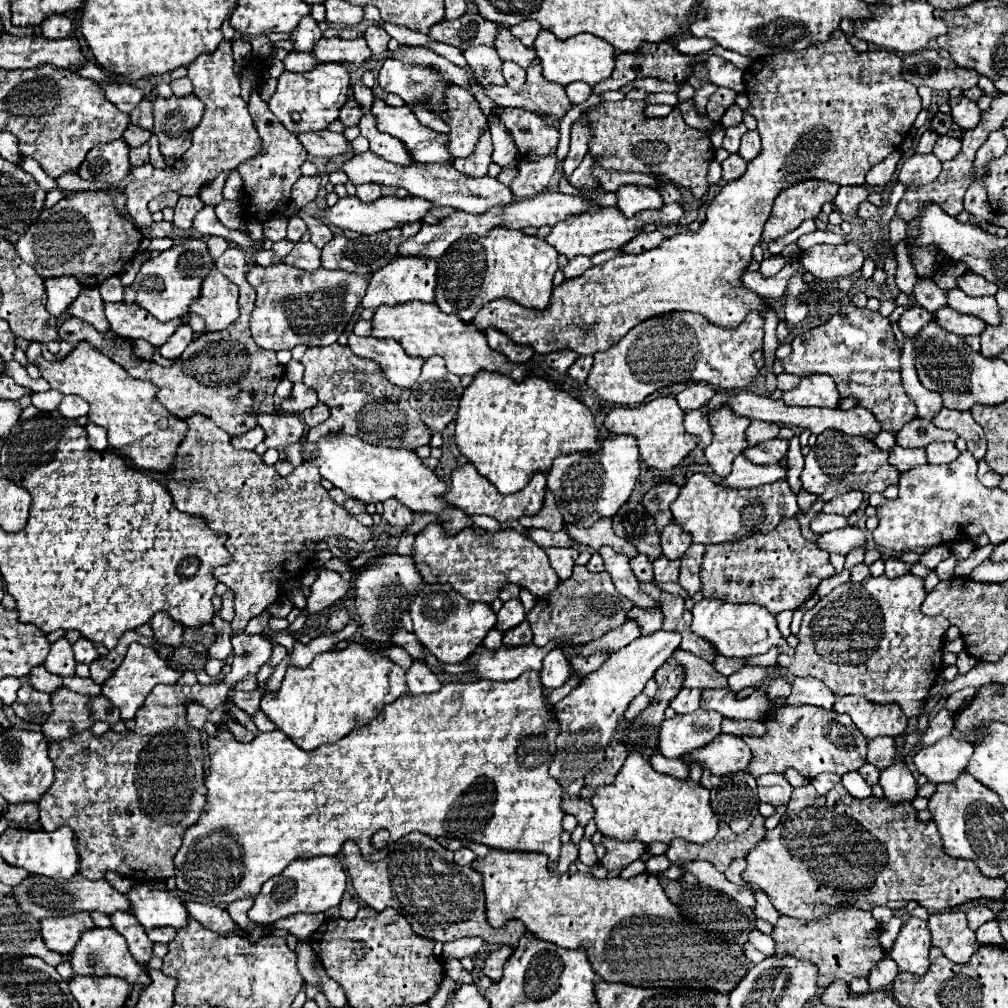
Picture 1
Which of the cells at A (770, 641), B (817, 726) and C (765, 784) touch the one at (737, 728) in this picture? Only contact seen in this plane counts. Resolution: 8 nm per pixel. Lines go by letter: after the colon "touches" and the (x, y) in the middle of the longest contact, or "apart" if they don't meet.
A: apart
B: touches (758, 736)
C: apart

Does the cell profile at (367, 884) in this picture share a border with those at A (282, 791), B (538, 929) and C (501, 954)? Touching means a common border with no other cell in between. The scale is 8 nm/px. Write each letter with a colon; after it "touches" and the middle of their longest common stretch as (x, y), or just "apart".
A: touches (361, 853)
B: touches (485, 907)
C: touches (506, 945)

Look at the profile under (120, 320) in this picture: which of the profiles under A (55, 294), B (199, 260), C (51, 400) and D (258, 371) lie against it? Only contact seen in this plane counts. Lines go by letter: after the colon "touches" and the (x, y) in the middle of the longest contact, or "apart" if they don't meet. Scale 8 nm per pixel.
A: apart
B: touches (157, 318)
C: apart
D: touches (116, 334)

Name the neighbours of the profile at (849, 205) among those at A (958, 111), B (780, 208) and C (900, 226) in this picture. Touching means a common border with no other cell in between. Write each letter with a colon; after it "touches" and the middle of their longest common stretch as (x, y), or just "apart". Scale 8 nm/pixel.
A: apart
B: touches (835, 194)
C: apart

